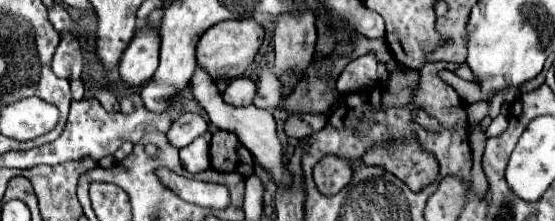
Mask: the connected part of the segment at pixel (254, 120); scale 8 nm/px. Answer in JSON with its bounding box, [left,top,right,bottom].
[191,69,289,185]

